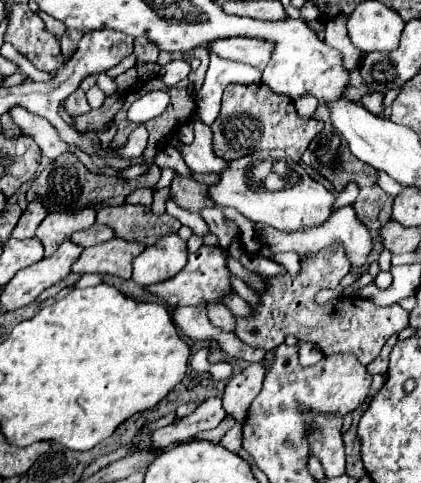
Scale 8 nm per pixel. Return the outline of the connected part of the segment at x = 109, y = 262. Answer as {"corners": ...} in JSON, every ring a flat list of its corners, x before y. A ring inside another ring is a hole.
{"corners":[[115,236,105,244,85,248,77,264,73,264,73,272,99,272,131,278,131,262,141,250,145,250,145,244,137,244,137,240,121,240]]}

